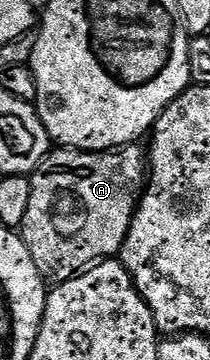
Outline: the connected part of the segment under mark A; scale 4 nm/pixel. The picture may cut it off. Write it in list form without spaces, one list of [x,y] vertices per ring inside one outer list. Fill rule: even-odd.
[[[123,145],[109,151],[55,149],[48,154],[45,166],[30,176],[30,181],[29,209],[21,228],[23,244],[33,257],[33,265],[48,280],[74,279],[88,264],[94,265],[122,252],[145,183],[145,151],[139,145]]]

